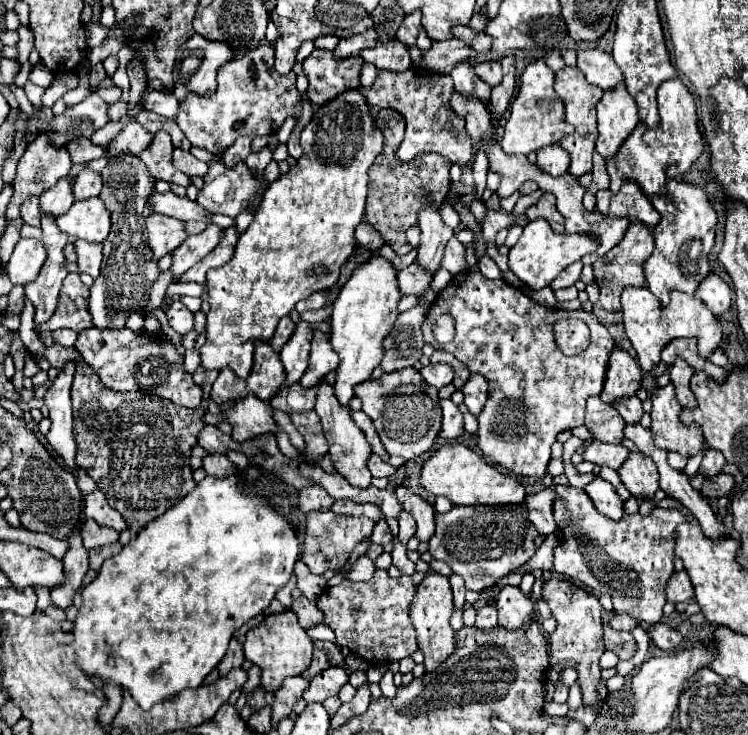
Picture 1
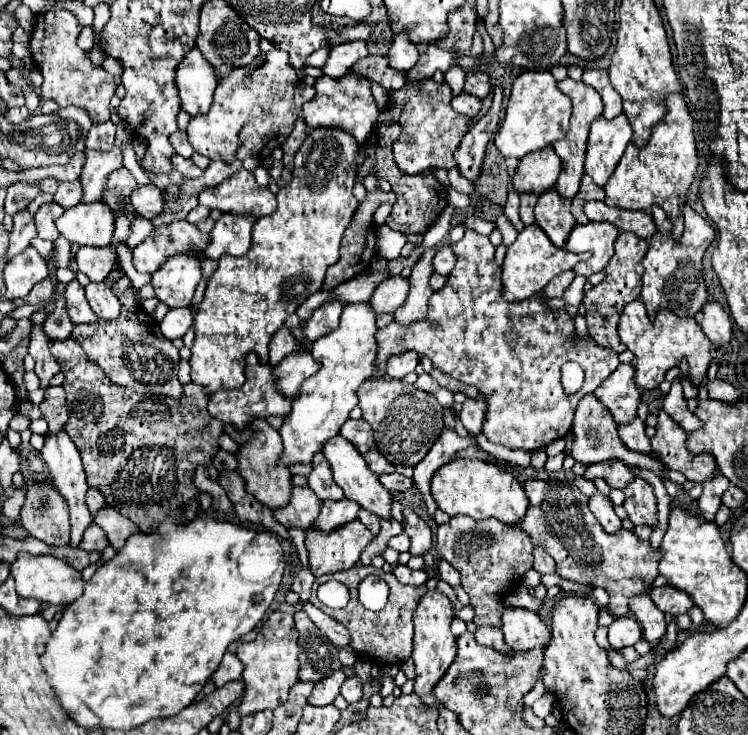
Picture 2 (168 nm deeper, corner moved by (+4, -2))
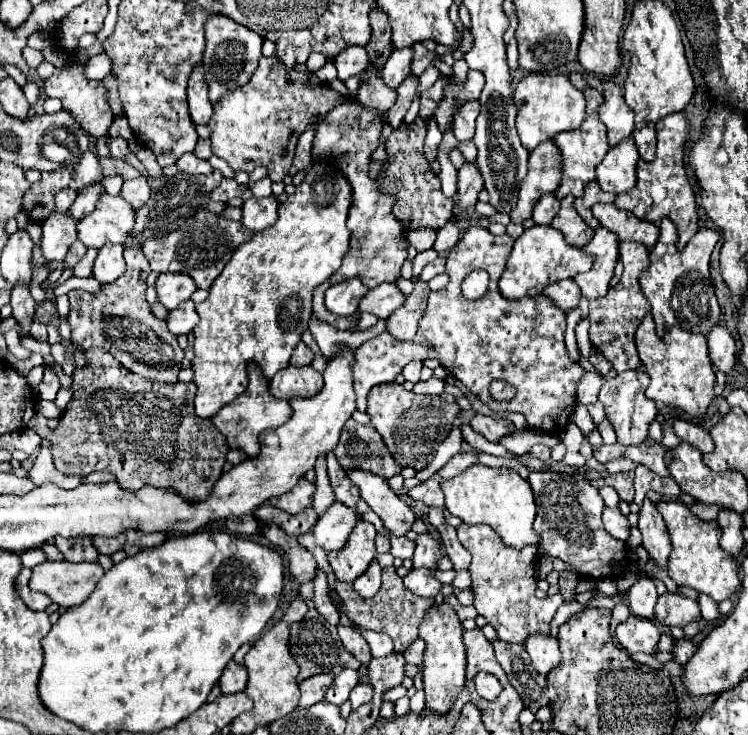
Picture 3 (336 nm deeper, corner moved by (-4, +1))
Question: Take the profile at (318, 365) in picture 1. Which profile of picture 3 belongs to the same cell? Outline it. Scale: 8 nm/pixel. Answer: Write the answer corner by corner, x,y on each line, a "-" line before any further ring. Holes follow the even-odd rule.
286,367
270,379
270,393
278,399
314,397
324,385
320,373
312,367

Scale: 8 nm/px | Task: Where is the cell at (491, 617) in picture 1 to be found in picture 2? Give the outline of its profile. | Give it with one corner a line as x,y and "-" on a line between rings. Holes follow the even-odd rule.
478,626
476,630
476,640
482,644
482,646
492,646
500,652
510,652
510,646
504,642
504,636
502,636
502,630
500,628
488,628
488,626

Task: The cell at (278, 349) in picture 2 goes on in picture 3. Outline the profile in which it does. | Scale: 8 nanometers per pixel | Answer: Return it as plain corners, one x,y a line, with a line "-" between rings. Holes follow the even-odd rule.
302,341
296,345
294,353
292,353
292,359
290,359
290,365
310,365
314,359
314,353
312,349
308,349

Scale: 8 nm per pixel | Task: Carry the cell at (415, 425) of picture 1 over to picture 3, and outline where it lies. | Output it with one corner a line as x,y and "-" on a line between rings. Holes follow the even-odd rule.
384,383
372,387
372,391
368,393
366,413
370,415
374,429
382,435
392,457
402,467
422,471
434,459
432,453
436,451
436,447
448,437
456,413
460,413
460,407
456,403
446,403
438,395
414,395
398,383

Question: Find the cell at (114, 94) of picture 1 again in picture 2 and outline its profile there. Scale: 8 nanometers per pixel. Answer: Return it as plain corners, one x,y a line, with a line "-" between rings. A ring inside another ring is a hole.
48,10
36,14
36,28
30,40
32,58
38,70
44,76
44,84
40,88
42,100
54,100
58,106
82,106
92,116
94,124
110,118
110,100
116,92
116,82
112,74
98,72
98,68
86,58
84,50
76,44
82,26
76,22
76,16
68,10

